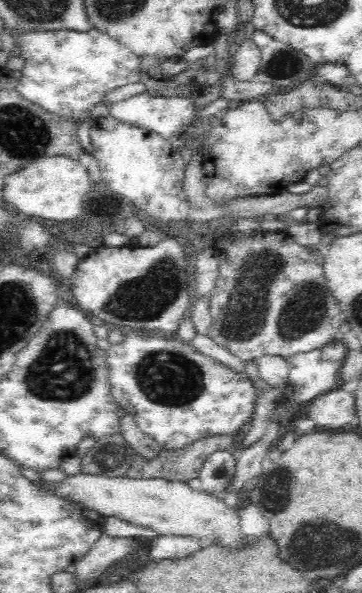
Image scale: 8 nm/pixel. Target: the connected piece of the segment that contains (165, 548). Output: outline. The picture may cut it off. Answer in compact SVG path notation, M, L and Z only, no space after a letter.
M156 536L151 540L149 556L151 562L163 559L180 559L196 553L200 549L200 541L190 537Z

